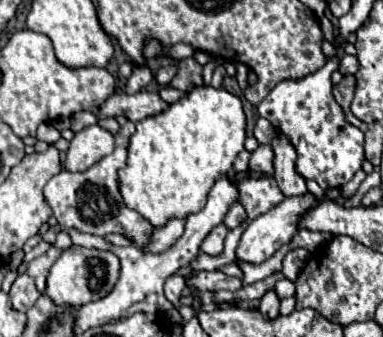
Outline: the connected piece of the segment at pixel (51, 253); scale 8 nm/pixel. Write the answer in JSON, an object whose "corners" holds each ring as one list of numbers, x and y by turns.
{"corners":[[49,247,49,251,37,259,33,259,27,267,27,275,35,279,37,283,37,289,43,293,45,291,45,279,49,275,49,267,53,265,53,261,61,255,61,251,57,251,55,247]]}

